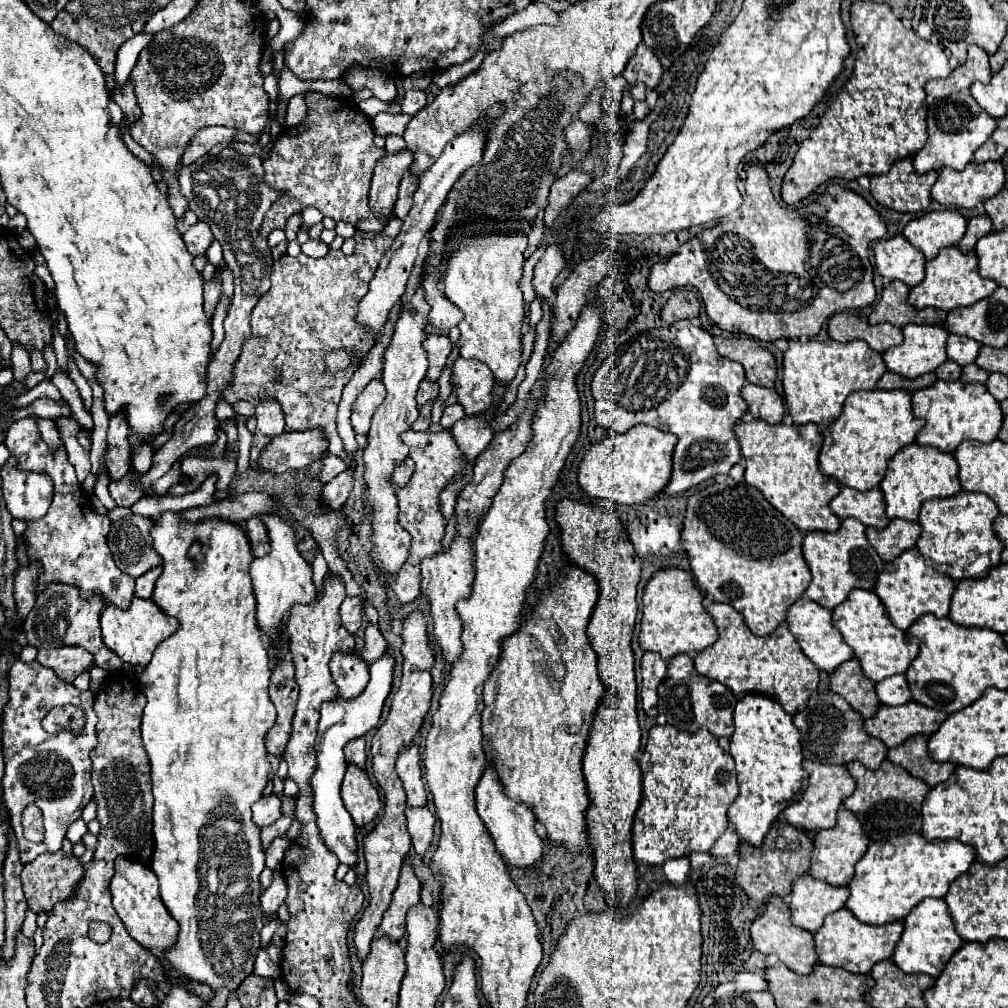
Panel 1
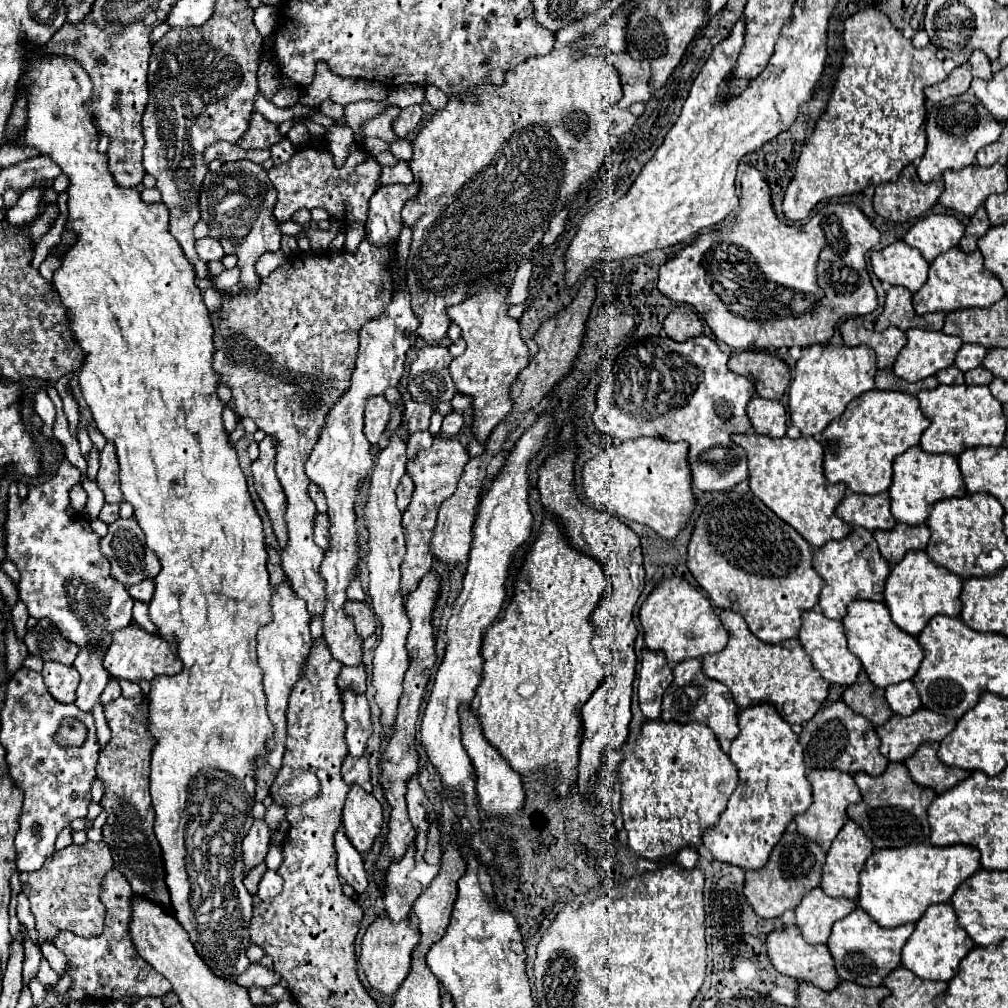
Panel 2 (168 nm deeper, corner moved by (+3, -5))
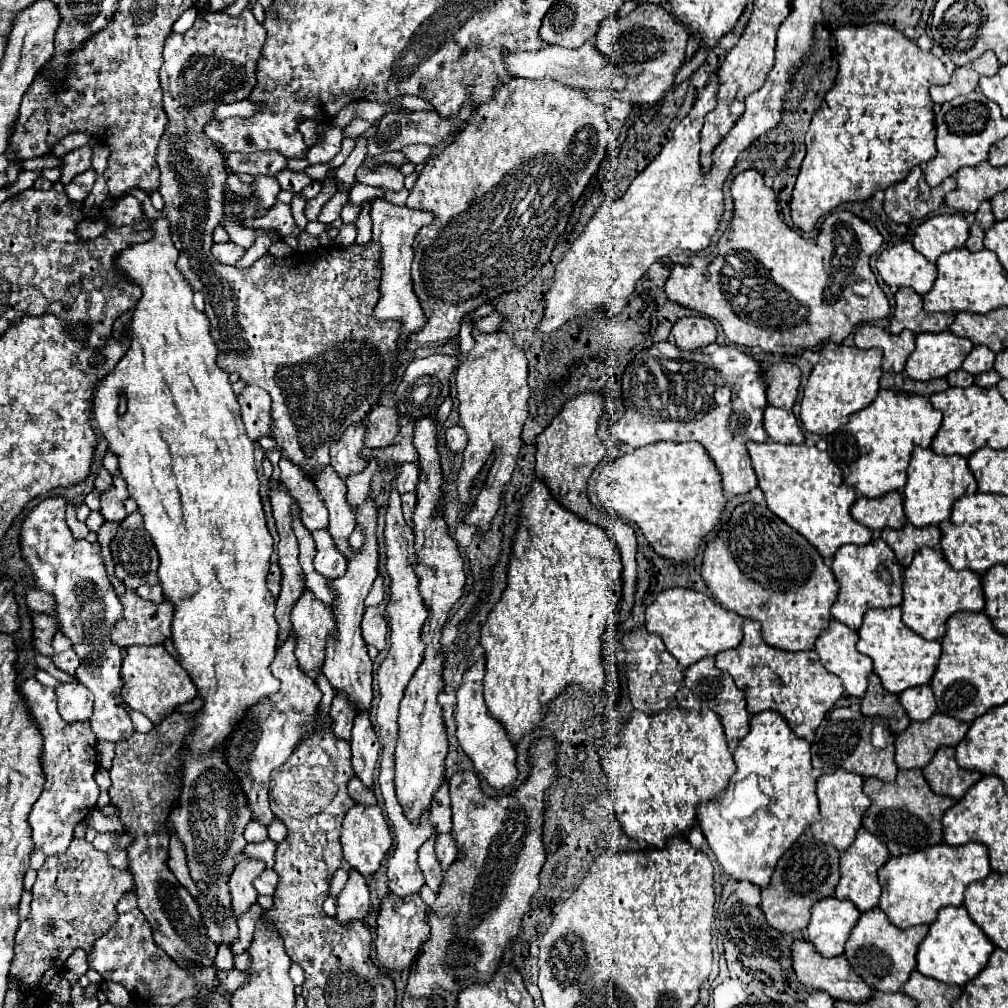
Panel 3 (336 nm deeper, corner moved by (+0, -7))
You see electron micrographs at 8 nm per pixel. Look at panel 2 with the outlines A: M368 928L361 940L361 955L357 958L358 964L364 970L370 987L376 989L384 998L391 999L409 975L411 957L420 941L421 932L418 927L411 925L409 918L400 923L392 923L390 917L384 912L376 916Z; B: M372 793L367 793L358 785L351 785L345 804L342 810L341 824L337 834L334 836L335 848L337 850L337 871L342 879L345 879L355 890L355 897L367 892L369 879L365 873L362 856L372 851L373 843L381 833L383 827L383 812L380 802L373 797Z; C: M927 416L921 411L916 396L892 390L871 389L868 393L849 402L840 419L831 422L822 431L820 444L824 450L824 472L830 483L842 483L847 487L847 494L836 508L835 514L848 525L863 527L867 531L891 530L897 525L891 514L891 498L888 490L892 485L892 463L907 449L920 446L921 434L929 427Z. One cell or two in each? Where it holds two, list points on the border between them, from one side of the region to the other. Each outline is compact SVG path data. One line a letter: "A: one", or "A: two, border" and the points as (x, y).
A: one
B: two, border (342, 826), (342, 831), (348, 841), (362, 855)
C: two, border (887, 491), (871, 495), (861, 492), (848, 492)

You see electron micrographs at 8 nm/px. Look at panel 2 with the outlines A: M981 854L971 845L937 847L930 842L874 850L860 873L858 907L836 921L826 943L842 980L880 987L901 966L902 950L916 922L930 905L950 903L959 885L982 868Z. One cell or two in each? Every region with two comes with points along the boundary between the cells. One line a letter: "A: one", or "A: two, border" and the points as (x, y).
A: two, border (858, 906), (885, 927), (896, 927), (907, 922), (915, 923)

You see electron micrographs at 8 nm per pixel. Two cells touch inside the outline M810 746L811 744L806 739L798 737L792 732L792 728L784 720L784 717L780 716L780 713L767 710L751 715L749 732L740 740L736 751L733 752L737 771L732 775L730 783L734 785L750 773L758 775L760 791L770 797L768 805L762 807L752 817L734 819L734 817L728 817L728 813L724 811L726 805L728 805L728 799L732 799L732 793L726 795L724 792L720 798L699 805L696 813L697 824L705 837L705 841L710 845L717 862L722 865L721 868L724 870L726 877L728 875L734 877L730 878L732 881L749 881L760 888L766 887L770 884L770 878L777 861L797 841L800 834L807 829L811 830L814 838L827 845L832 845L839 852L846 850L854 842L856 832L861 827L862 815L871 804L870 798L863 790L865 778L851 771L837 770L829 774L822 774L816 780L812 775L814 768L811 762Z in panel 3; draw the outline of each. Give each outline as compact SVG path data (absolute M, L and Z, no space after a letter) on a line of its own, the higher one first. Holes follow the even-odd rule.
M767 710L751 715L749 732L740 740L735 749L736 751L733 752L737 771L732 775L730 783L734 785L734 783L738 783L740 779L744 779L750 773L758 775L760 791L770 797L768 805L762 807L752 817L734 819L734 817L728 817L728 813L724 811L726 805L728 805L728 799L732 799L732 793L726 795L724 792L720 798L699 805L696 813L697 824L705 837L705 841L710 845L717 862L722 865L721 868L724 870L726 877L728 875L734 877L730 878L732 881L749 881L760 888L766 887L770 884L772 872L774 872L777 861L780 860L782 854L797 841L800 834L805 832L811 823L815 823L821 818L819 799L815 790L816 779L812 775L814 768L811 762L810 746L811 744L806 739L798 737L792 732L792 728L784 720L784 717L780 716L780 713Z
M837 770L829 774L822 774L816 780L816 794L819 799L819 813L821 818L809 825L814 838L832 845L839 852L846 850L854 842L856 832L861 827L862 815L870 806L870 798L864 793L865 778L846 770Z

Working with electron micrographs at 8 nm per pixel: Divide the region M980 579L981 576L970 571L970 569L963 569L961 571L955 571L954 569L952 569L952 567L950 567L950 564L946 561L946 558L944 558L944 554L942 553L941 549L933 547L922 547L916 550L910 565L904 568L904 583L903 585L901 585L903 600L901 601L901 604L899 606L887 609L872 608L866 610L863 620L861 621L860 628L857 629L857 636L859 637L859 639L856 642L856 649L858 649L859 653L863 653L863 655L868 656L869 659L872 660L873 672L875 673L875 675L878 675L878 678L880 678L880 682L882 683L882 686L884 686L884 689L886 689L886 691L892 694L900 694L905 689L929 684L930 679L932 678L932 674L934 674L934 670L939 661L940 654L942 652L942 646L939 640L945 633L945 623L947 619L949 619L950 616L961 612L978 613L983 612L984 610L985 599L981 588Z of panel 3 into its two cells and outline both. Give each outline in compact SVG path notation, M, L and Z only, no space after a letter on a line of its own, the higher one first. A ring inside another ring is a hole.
M917 549L910 565L904 568L904 583L901 585L903 600L899 605L902 622L927 640L940 640L950 616L961 612L983 612L985 599L980 579L981 576L970 569L952 569L941 549Z
M899 606L866 610L857 636L856 649L872 660L873 672L889 693L900 694L905 689L929 684L942 646L939 640L927 640L905 627Z

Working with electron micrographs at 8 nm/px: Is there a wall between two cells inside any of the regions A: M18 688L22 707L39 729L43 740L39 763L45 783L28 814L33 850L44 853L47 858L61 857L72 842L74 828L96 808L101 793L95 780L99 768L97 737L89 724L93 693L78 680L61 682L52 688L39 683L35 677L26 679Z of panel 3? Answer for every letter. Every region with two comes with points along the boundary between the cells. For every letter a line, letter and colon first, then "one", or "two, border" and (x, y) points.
A: two, border (55, 688), (56, 708), (59, 714), (68, 721), (88, 721)

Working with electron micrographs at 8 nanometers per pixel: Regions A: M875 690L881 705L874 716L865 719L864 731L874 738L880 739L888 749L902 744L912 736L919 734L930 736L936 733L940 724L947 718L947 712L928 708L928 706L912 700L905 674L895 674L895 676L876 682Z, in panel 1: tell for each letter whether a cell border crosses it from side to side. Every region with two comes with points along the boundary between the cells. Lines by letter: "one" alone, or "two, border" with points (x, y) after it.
A: two, border (911, 699), (899, 705), (881, 705)

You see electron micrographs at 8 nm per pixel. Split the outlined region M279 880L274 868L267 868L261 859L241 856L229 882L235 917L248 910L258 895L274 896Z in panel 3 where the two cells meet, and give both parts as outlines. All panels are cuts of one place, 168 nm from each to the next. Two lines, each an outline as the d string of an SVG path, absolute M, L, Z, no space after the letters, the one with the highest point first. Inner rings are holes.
M241 856L230 876L230 894L232 899L235 917L239 918L250 905L256 902L258 893L254 889L254 879L260 877L261 873L267 869L266 864L261 859L254 857Z
M274 868L264 869L260 877L254 879L254 889L256 889L258 895L274 896L279 880L280 877L278 873L274 871Z

